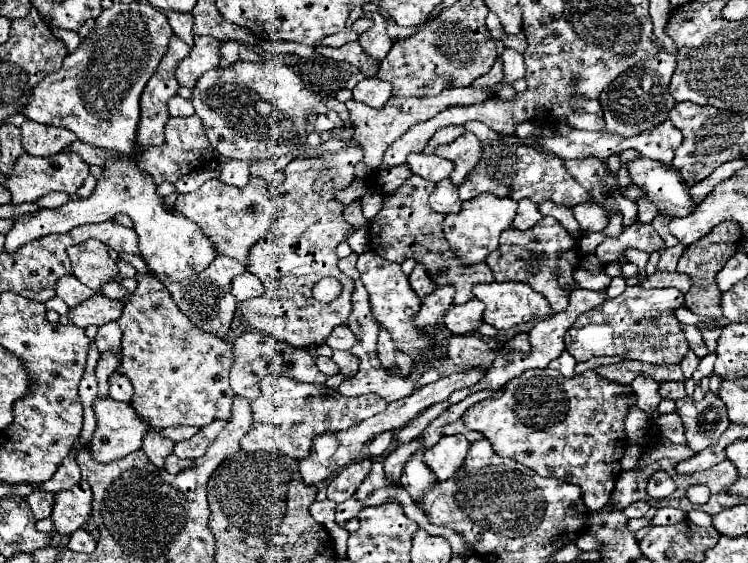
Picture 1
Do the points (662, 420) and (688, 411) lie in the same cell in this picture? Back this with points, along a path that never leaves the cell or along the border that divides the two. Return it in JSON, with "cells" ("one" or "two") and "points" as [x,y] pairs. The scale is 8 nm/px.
{"cells":"two","points":[[676,412],[679,415],[679,418],[681,418],[681,420],[683,421],[683,426],[685,427],[686,445]]}

